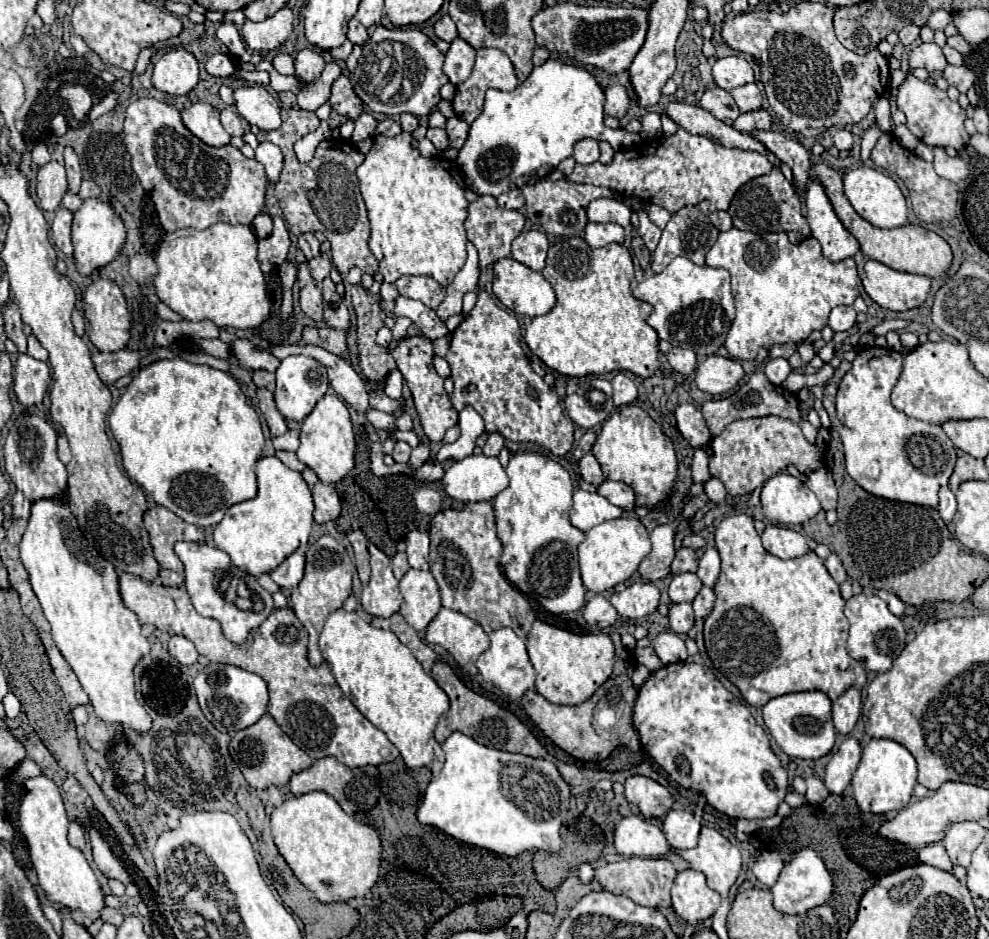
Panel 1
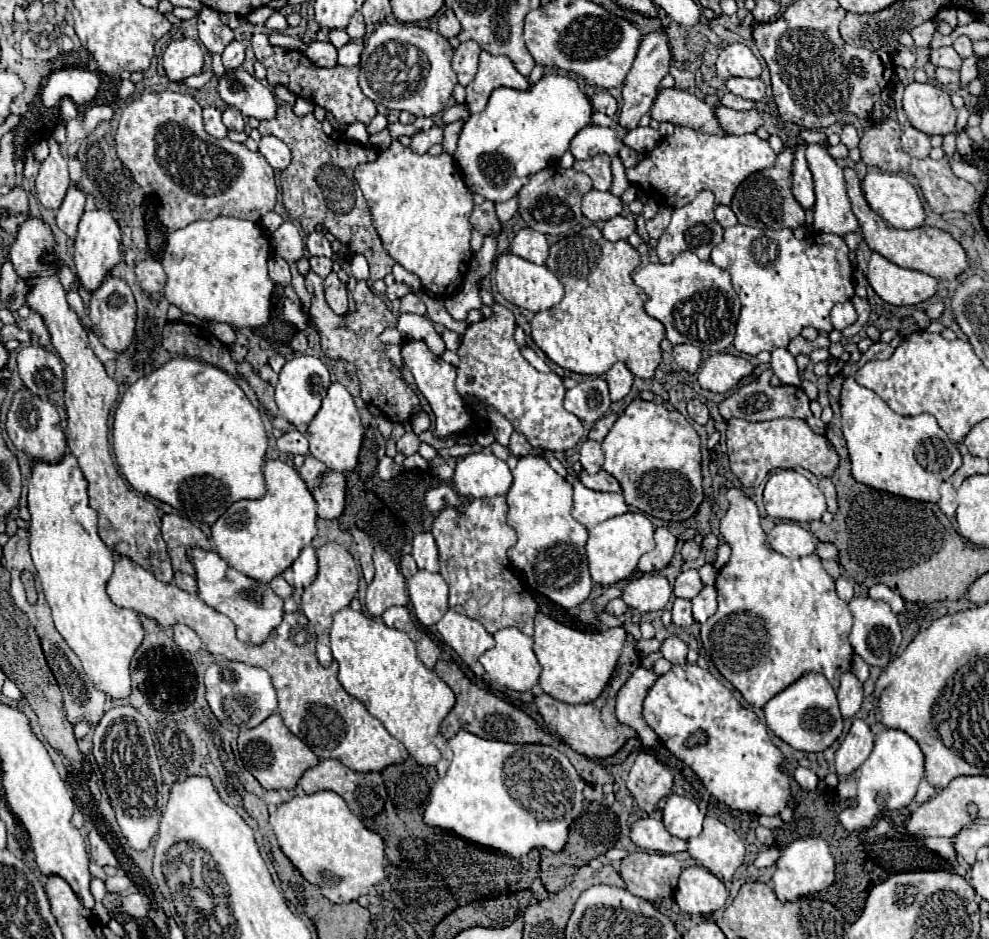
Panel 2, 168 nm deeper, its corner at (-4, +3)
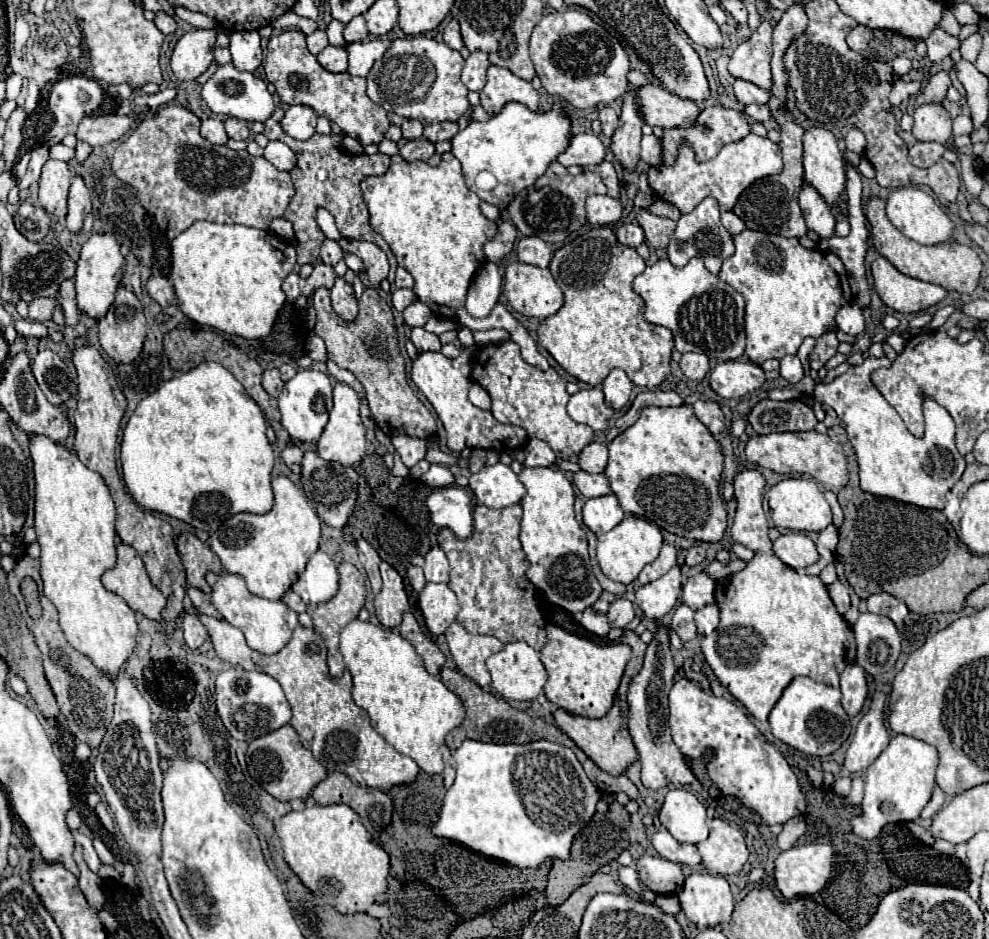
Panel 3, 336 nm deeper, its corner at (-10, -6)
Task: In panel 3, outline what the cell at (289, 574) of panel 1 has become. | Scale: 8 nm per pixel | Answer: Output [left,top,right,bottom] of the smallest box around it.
[292,550,338,606]

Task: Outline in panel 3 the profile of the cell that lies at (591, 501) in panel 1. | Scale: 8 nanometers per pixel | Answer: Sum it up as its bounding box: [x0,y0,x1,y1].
[582,494,624,536]

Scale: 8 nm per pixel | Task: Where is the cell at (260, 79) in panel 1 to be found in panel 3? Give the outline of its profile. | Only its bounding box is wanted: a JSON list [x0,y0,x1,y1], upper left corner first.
[264,30,390,146]

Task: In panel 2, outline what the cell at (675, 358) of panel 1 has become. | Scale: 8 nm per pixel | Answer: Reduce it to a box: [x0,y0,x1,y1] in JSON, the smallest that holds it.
[672,345,702,373]

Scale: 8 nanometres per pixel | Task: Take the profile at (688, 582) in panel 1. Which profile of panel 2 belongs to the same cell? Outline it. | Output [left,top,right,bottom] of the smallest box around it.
[674,569,702,599]

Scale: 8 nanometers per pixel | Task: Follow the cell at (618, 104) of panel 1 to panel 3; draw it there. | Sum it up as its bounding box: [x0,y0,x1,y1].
[598,106,618,138]

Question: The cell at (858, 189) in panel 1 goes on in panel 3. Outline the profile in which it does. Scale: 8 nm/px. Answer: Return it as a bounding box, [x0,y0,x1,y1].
[886,188,954,246]

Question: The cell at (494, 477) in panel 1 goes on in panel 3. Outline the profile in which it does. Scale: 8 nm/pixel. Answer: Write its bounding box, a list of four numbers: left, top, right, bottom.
[468,462,526,508]

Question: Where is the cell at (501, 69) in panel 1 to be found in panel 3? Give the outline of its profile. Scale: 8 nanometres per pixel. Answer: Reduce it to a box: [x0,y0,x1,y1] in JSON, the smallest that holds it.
[480,66,538,116]

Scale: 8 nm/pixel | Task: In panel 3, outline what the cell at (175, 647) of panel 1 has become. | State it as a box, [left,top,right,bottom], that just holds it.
[182,614,208,650]

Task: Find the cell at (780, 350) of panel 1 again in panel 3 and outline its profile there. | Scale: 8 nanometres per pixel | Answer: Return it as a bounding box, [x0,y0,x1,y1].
[810,332,838,362]

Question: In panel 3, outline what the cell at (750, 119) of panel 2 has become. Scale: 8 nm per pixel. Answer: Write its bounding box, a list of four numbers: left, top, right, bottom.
[662,106,750,164]

